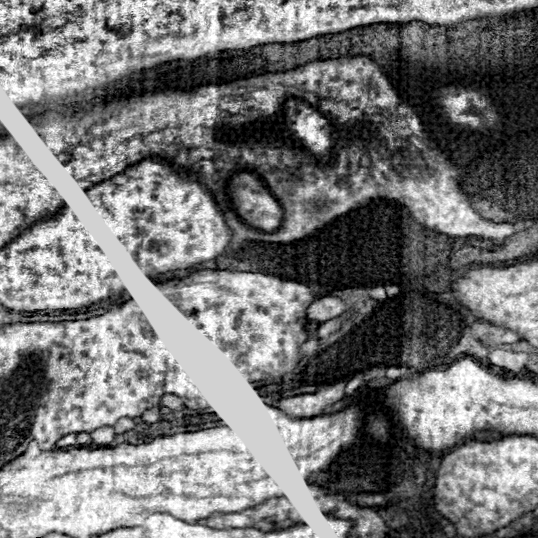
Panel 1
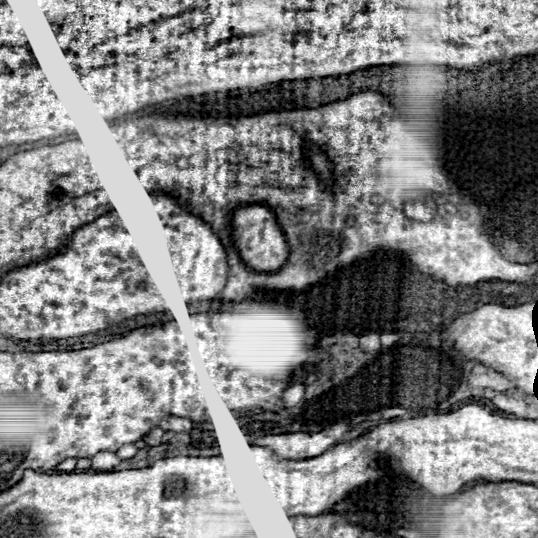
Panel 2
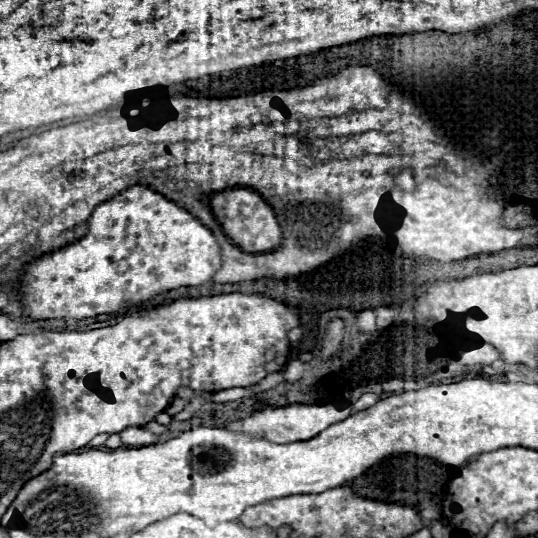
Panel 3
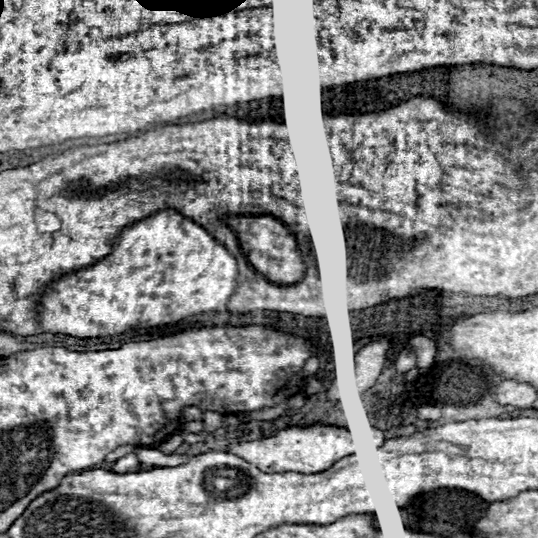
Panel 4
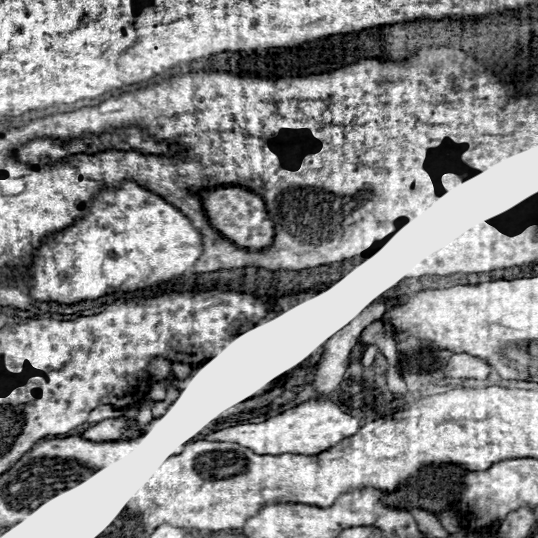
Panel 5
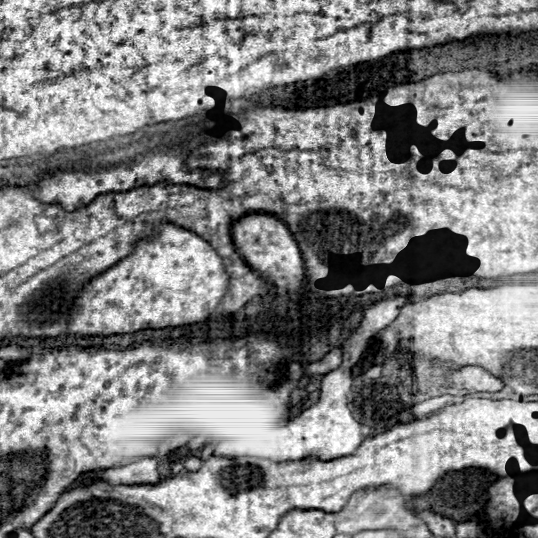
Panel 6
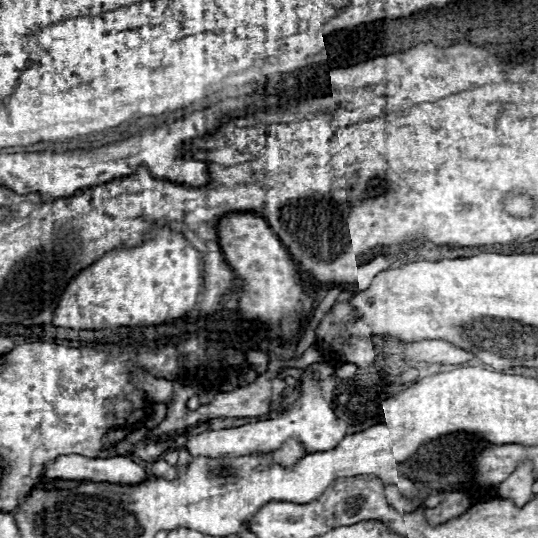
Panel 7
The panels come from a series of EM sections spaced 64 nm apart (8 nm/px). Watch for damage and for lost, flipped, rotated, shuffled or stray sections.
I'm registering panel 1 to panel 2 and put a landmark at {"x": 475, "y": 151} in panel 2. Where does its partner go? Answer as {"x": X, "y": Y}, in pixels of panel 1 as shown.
{"x": 463, "y": 108}

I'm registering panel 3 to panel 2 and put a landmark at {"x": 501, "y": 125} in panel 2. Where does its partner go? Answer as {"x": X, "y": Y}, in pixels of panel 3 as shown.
{"x": 490, "y": 90}

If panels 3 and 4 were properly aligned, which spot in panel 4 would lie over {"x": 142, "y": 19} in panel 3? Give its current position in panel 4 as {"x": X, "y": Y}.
{"x": 170, "y": 43}

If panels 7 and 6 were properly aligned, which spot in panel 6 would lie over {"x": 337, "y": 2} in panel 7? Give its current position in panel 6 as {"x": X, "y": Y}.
{"x": 359, "y": 33}

